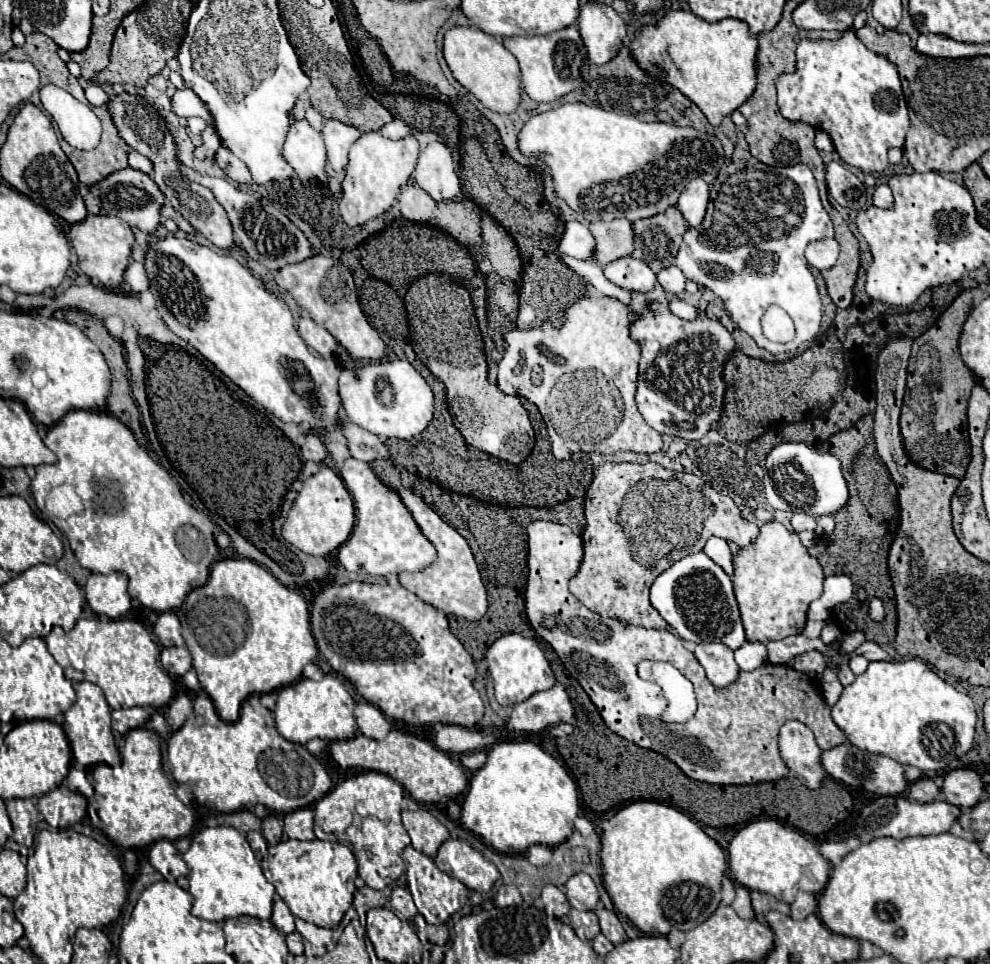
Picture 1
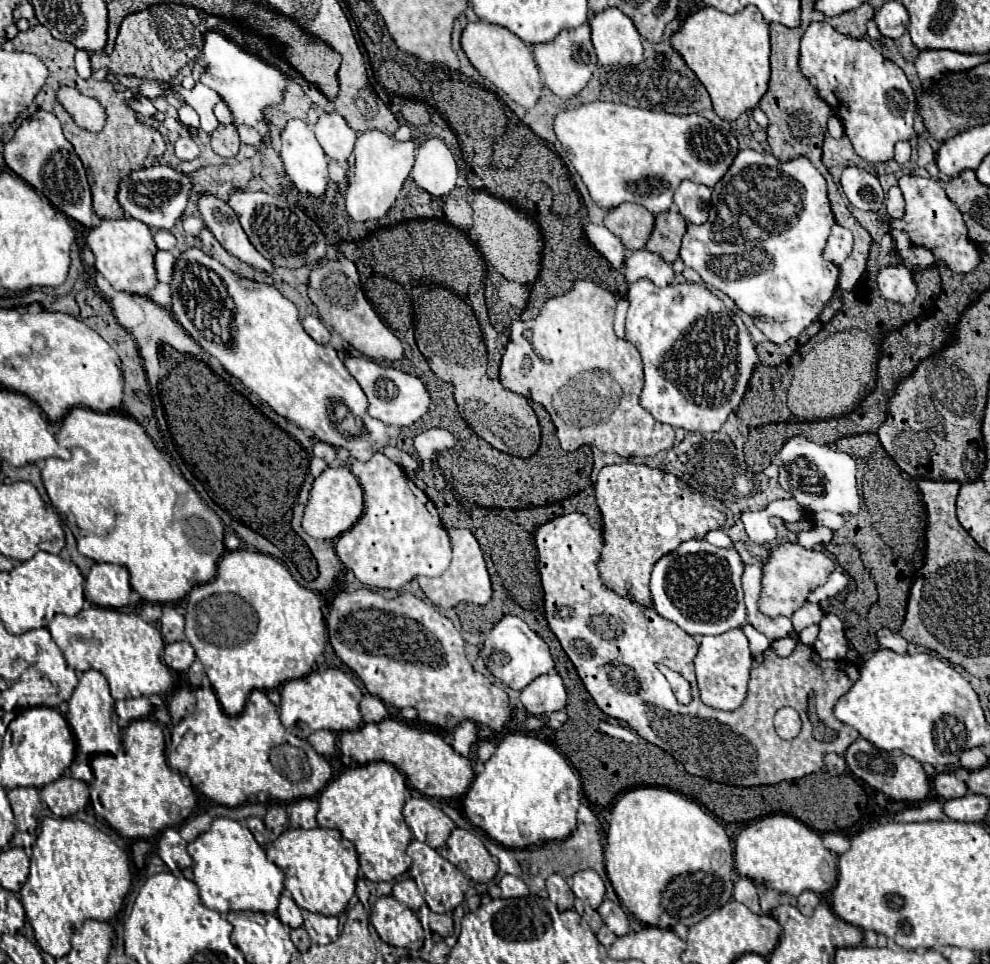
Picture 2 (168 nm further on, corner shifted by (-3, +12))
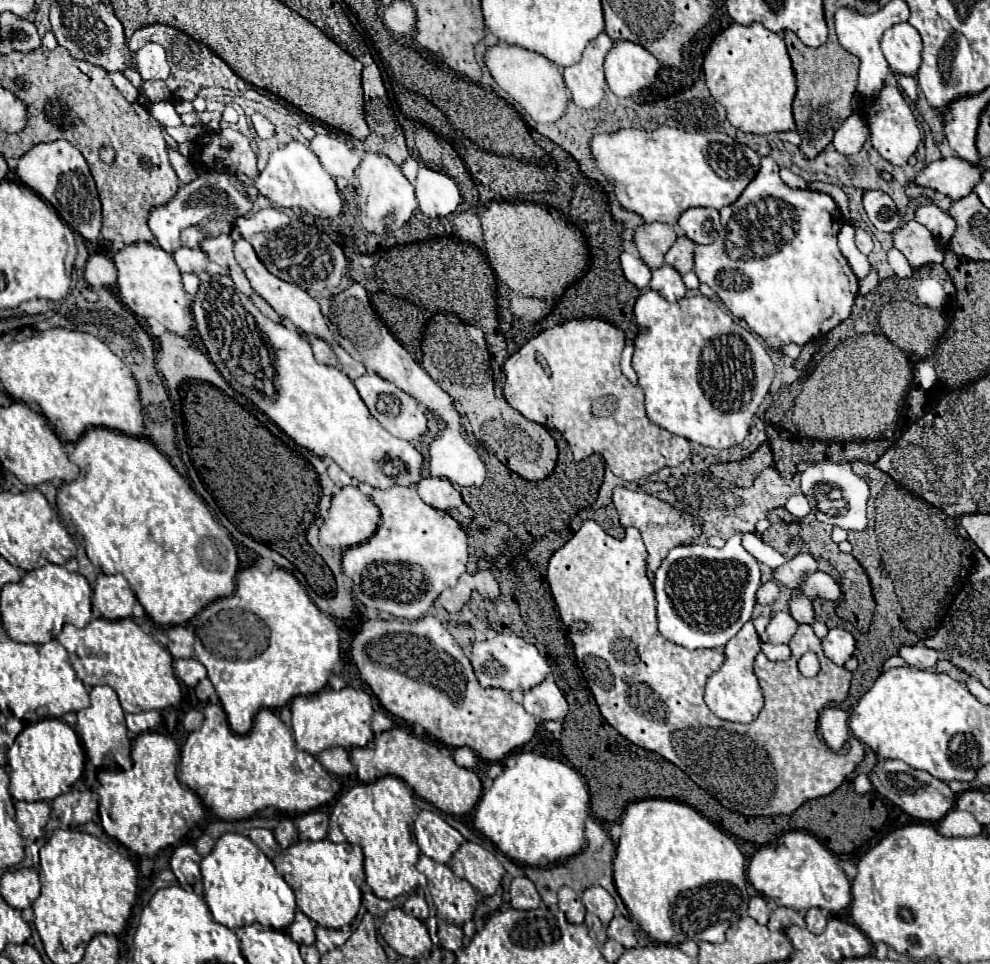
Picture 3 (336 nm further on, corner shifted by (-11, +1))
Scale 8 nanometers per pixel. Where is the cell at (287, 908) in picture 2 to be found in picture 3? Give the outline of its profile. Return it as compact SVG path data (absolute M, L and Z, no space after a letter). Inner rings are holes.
M296 910L294 922L290 924L288 934L298 944L314 944L314 926L312 926L312 920L302 910Z

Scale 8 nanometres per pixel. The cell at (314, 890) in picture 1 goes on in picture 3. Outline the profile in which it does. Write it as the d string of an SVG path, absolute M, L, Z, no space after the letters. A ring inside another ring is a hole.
M302 840L302 842L296 842L292 844L292 848L286 848L282 850L273 860L276 871L290 884L290 888L294 890L296 894L296 904L300 906L300 910L310 918L314 920L316 924L324 926L324 928L342 928L352 923L356 914L358 914L358 908L360 908L360 902L362 902L362 892L360 892L360 886L364 884L364 868L362 868L362 848L358 844L350 844L350 842L344 842L344 844L334 844L330 840L318 840L318 842L312 842L312 840Z

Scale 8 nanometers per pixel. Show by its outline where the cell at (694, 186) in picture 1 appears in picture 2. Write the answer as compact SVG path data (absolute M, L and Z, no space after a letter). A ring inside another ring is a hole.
M682 181L674 193L674 205L688 223L702 225L704 221L708 221L710 195L712 195L712 191L704 185L698 185L692 181Z

